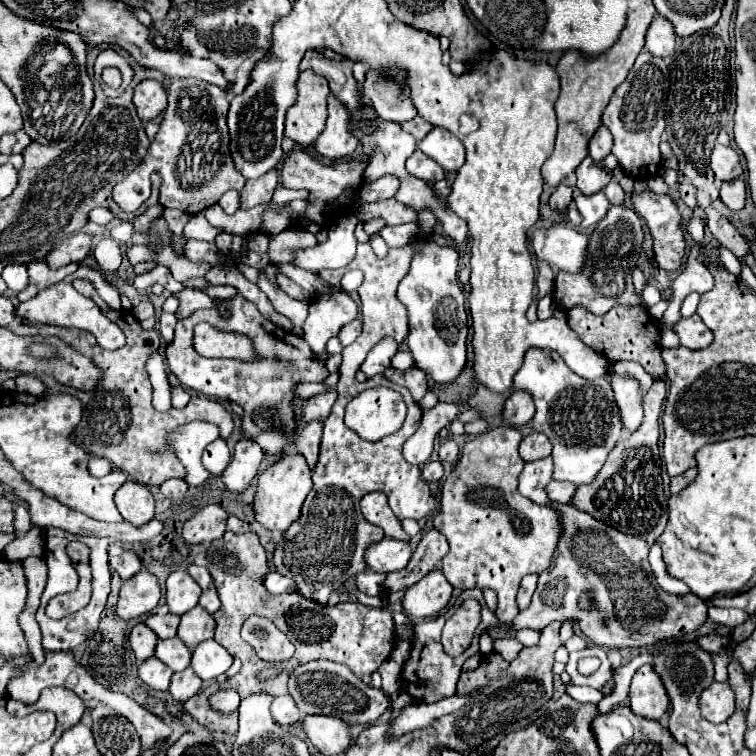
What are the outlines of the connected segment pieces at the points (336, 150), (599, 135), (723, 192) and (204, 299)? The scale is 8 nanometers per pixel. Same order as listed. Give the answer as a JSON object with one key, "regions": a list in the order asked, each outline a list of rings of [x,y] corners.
{"regions":[[[[328,96],[328,120],[324,132],[316,138],[312,144],[316,154],[328,158],[328,160],[342,160],[350,156],[358,140],[348,132],[348,112],[340,100],[334,96]]],[[[600,126],[600,128],[596,130],[596,134],[592,136],[592,140],[590,140],[588,152],[590,152],[590,156],[592,156],[596,162],[602,162],[602,160],[610,154],[610,150],[612,150],[612,134],[610,134],[608,128]]],[[[740,178],[738,180],[730,180],[730,182],[722,182],[722,186],[720,186],[720,200],[730,210],[742,210],[744,208],[744,200],[746,200],[744,182]]],[[[186,288],[182,292],[176,292],[174,296],[180,302],[178,310],[176,310],[176,318],[178,320],[192,316],[200,308],[212,308],[214,306],[214,300],[206,292],[202,292],[202,290],[190,290],[190,288]]]]}

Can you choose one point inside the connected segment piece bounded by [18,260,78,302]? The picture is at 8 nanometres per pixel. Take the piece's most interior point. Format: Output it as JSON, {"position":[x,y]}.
{"position":[41,276]}

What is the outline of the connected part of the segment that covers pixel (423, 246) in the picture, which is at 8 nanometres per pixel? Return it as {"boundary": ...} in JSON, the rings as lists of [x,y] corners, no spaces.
{"boundary":[[[418,234],[414,242],[414,258],[410,264],[408,274],[400,282],[398,300],[404,302],[408,310],[408,338],[406,344],[414,356],[414,362],[420,370],[430,374],[436,382],[450,382],[454,380],[466,362],[466,308],[464,308],[464,292],[458,284],[458,252],[452,246],[438,246],[432,240],[432,234]]]}

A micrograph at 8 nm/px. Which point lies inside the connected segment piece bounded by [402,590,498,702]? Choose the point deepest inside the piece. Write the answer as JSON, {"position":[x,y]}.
{"position":[434,676]}

